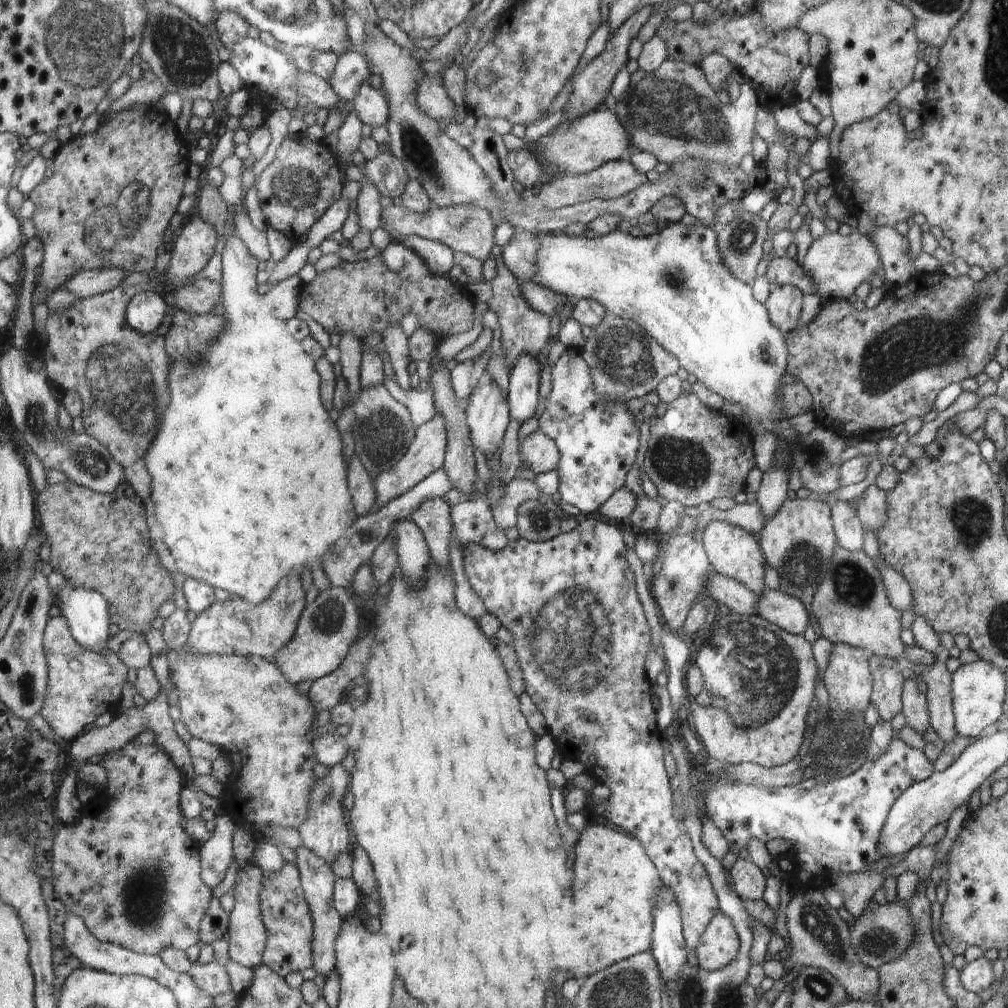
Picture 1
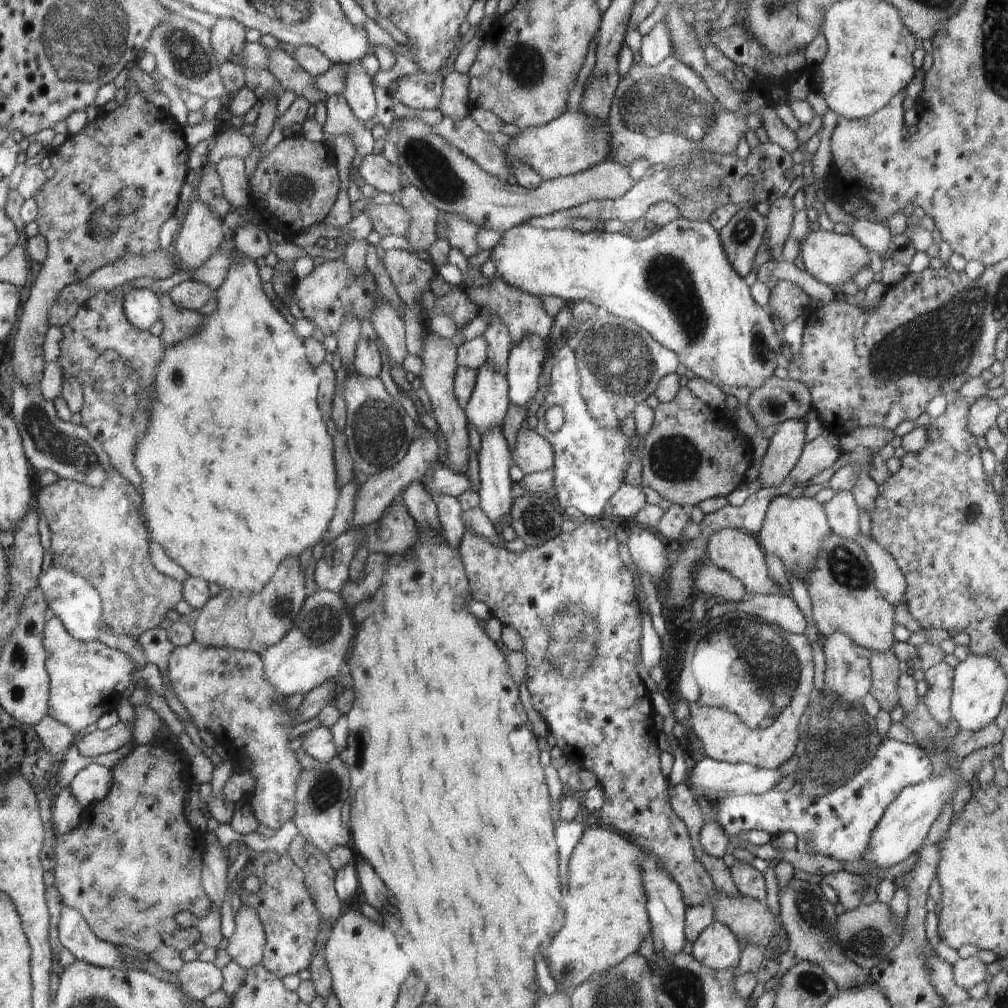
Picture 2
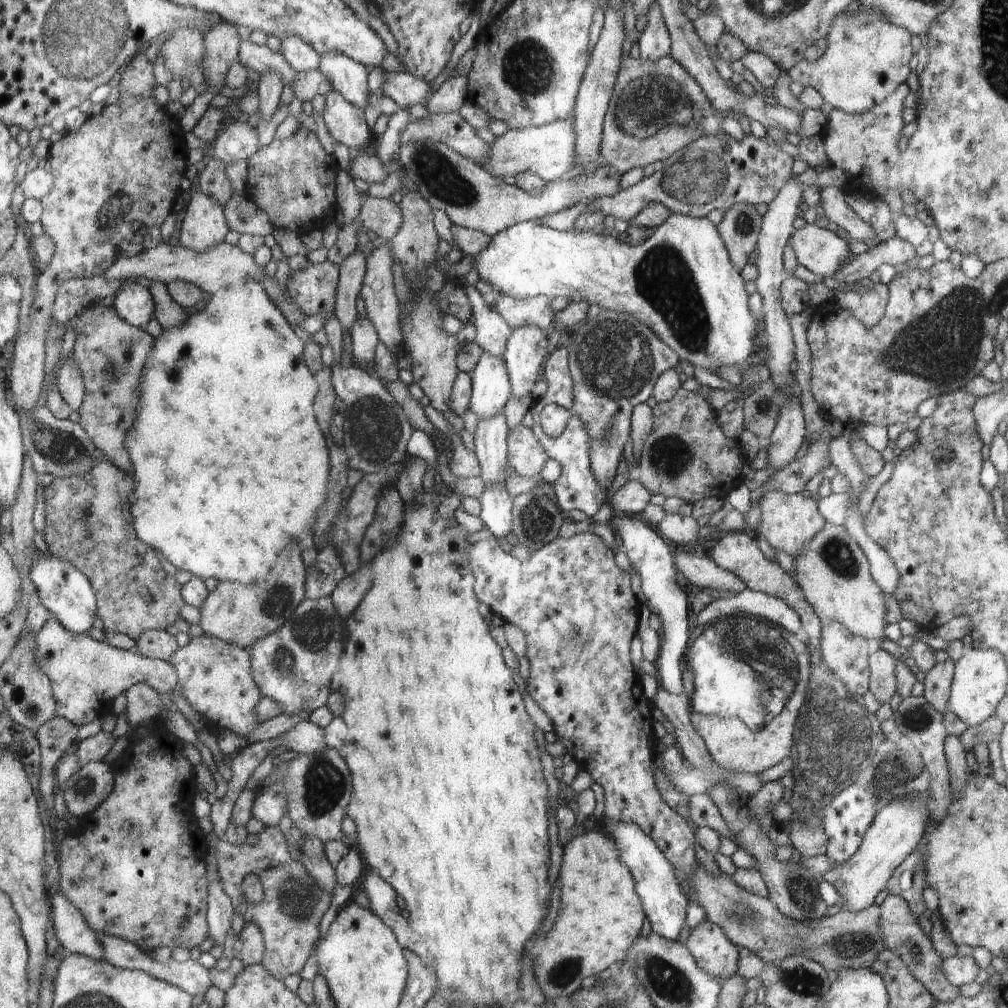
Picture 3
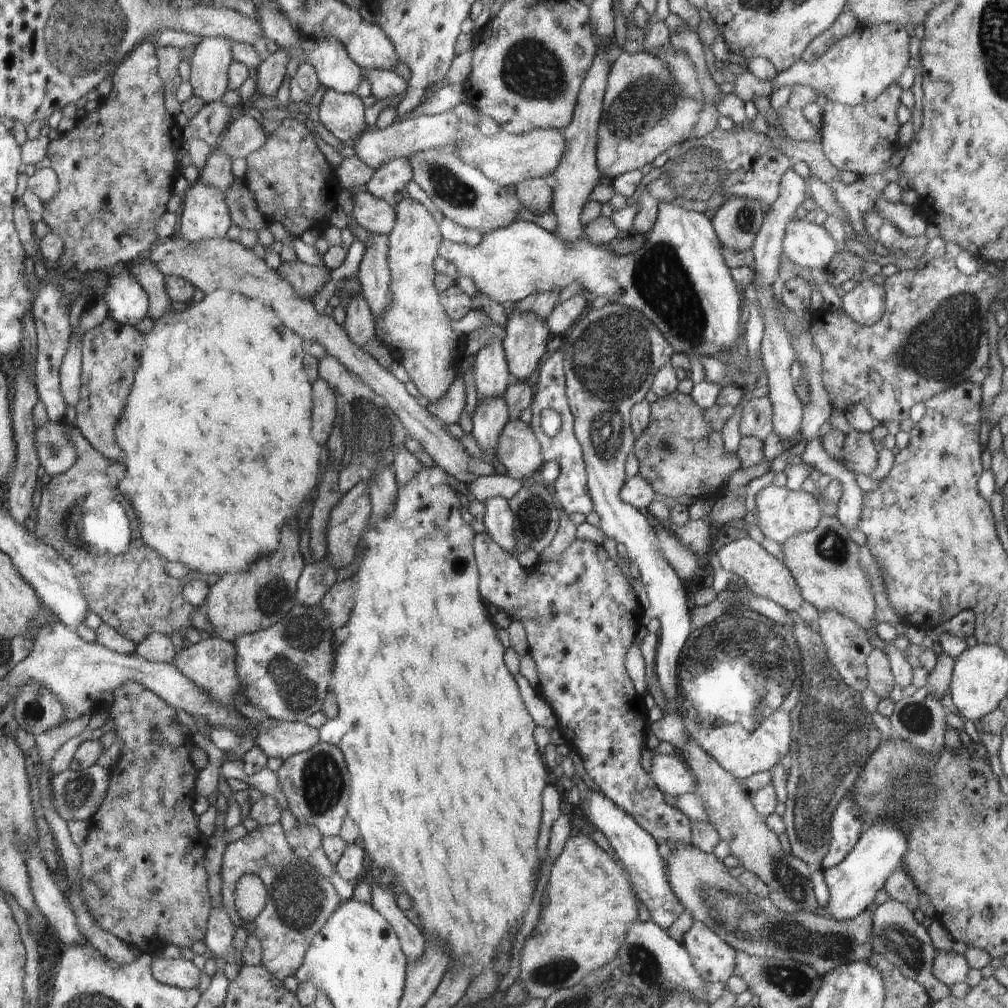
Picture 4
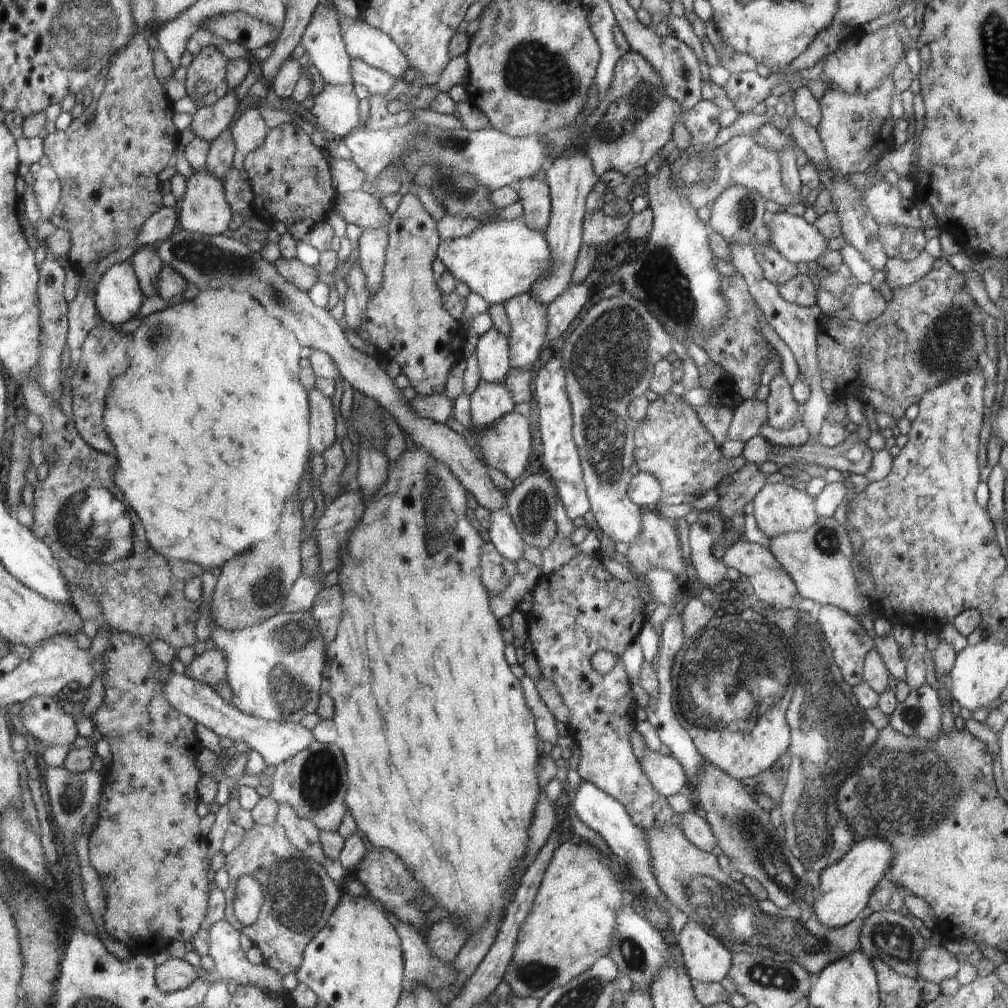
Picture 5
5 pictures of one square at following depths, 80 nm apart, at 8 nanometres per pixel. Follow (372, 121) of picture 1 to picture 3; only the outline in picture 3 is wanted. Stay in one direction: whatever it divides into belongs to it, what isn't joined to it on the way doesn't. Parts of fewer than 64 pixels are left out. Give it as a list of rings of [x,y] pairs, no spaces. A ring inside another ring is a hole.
[[[322,53],[318,69],[345,99],[364,110],[368,107],[366,97],[370,93],[366,86],[370,70],[363,64],[342,53]]]

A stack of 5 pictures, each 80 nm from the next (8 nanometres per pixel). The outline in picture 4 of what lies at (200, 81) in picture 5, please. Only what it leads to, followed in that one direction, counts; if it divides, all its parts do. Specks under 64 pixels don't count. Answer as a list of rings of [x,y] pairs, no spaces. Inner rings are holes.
[[[224,37],[205,38],[190,60],[190,82],[196,96],[206,104],[220,102],[230,92],[230,71],[235,61],[233,42]]]

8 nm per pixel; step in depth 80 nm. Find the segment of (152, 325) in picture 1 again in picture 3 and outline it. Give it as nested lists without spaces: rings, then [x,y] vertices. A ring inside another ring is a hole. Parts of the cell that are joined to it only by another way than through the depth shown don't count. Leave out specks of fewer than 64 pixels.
[[[126,283],[117,294],[114,306],[126,322],[132,326],[148,326],[148,322],[155,317],[157,302],[150,287],[138,283]]]

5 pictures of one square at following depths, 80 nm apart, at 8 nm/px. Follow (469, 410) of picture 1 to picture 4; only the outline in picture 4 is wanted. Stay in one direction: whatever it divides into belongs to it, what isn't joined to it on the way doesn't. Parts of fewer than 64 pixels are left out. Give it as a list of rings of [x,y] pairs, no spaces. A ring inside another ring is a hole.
[[[492,337],[475,354],[473,366],[478,400],[503,396],[512,382],[512,375],[502,340]]]

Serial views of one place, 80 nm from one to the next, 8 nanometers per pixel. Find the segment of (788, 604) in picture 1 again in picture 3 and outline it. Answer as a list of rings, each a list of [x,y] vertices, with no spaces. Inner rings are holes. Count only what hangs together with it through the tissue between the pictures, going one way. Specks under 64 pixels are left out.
[[[746,588],[737,595],[714,599],[710,606],[702,609],[698,615],[698,624],[708,624],[716,616],[733,613],[752,613],[755,617],[766,618],[774,625],[789,630],[792,634],[801,634],[799,614],[778,597],[751,591]]]

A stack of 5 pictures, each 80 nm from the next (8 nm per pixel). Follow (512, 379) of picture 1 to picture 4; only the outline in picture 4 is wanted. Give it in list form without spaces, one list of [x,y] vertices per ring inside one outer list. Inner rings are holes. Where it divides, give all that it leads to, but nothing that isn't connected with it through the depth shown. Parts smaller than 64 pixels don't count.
[[[507,307],[507,323],[502,338],[514,382],[530,380],[532,370],[538,368],[542,354],[547,352],[548,320],[534,311]]]

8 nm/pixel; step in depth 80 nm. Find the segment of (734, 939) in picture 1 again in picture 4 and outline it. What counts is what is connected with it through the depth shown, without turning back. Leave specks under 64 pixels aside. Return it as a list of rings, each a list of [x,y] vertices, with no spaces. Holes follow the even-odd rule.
[[[694,921],[682,938],[682,945],[689,951],[691,963],[702,978],[712,982],[726,982],[734,966],[734,950],[722,944],[710,927]]]

